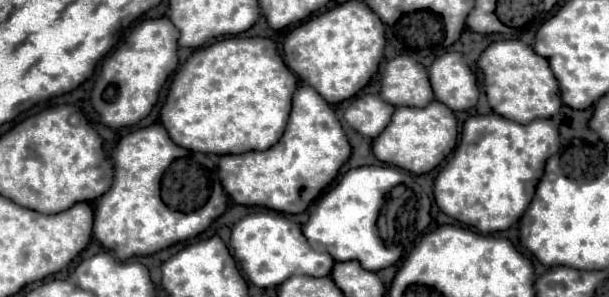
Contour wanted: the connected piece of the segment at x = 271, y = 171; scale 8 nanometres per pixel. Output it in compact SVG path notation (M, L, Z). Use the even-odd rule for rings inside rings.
M309 84L297 88L283 138L269 150L227 154L219 160L219 178L227 196L243 206L263 206L285 214L305 212L311 200L349 160L351 144L335 110Z

